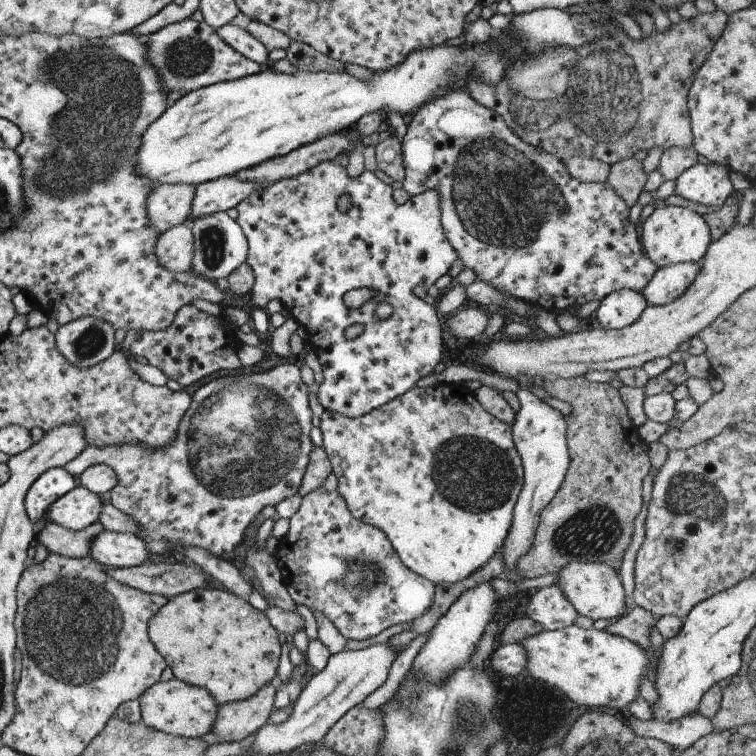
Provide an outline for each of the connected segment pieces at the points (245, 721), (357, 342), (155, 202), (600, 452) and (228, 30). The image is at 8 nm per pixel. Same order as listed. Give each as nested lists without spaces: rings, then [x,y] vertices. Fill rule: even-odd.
[[[271,683],[262,686],[254,696],[246,700],[220,705],[216,720],[212,724],[212,734],[222,743],[244,740],[260,730],[267,723],[274,710],[276,690]]]
[[[337,161],[320,162],[318,166],[310,168],[308,172],[303,172],[302,174],[298,174],[298,176],[282,179],[278,182],[266,185],[262,190],[254,192],[252,196],[248,196],[246,200],[242,200],[242,202],[236,206],[238,218],[236,218],[235,221],[240,225],[240,228],[242,228],[246,235],[249,246],[246,261],[248,265],[250,265],[250,268],[254,270],[255,281],[249,298],[239,298],[238,296],[233,296],[231,293],[227,293],[226,303],[222,305],[222,307],[224,308],[229,305],[233,308],[242,310],[247,308],[251,311],[255,308],[260,308],[260,310],[264,311],[266,310],[266,304],[270,301],[280,300],[285,308],[286,314],[292,316],[297,320],[299,325],[306,328],[306,332],[309,334],[308,342],[311,343],[322,365],[324,381],[319,384],[317,392],[318,401],[326,411],[340,413],[350,418],[364,416],[371,410],[380,408],[380,406],[384,406],[387,402],[402,396],[402,394],[412,387],[416,387],[416,382],[418,382],[420,378],[428,376],[428,374],[436,368],[436,364],[442,360],[442,356],[444,356],[444,336],[442,336],[444,330],[442,330],[442,322],[438,319],[436,309],[431,303],[431,300],[420,299],[414,295],[415,286],[425,286],[427,288],[432,286],[440,276],[447,274],[452,264],[454,264],[458,258],[455,248],[450,244],[448,238],[446,238],[446,234],[444,234],[441,223],[440,196],[438,196],[436,190],[427,190],[426,192],[420,192],[419,195],[410,196],[407,202],[400,205],[394,201],[392,191],[392,187],[376,177],[373,172],[364,170],[358,178],[350,178],[346,169],[342,168]],[[342,194],[348,194],[348,196],[350,196],[350,204],[352,204],[346,212],[340,212],[338,210],[338,198],[340,198]],[[359,288],[372,288],[376,294],[374,294],[364,306],[352,308],[352,310],[350,310],[350,308],[344,304],[342,298],[344,298],[346,292]],[[380,302],[388,302],[388,304],[392,306],[392,316],[390,316],[388,320],[378,320],[378,318],[374,316],[374,310],[376,310],[376,306],[378,306]],[[352,324],[362,324],[365,329],[362,334],[354,338],[354,340],[348,340],[348,338],[344,336],[344,329]]]
[[[184,183],[153,187],[146,202],[150,224],[160,233],[173,226],[186,224],[192,212],[196,187]]]
[[[584,377],[543,381],[543,383],[544,390],[551,397],[568,402],[572,406],[572,414],[566,417],[568,424],[566,440],[570,462],[560,488],[540,514],[532,548],[518,560],[516,568],[523,579],[558,573],[572,562],[604,563],[614,570],[619,570],[624,552],[632,542],[634,520],[644,506],[643,480],[651,467],[648,444],[640,438],[639,427],[628,417],[618,389],[610,383],[593,382]]]
[[[225,24],[217,29],[218,36],[242,56],[257,62],[263,67],[269,66],[268,50],[258,42],[250,32],[234,24]]]

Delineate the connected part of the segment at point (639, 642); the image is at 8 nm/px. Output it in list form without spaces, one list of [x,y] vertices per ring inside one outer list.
[[[636,605],[620,620],[606,627],[605,631],[627,638],[630,642],[634,642],[636,646],[647,650],[651,645],[650,630],[654,628],[656,621],[655,614]]]

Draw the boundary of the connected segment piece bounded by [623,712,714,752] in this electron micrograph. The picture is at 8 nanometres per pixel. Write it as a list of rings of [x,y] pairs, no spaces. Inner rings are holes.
[[[697,712],[686,714],[686,716],[682,716],[682,720],[668,722],[668,724],[652,719],[640,720],[633,715],[623,721],[628,728],[632,728],[632,732],[636,736],[666,742],[668,746],[678,752],[692,746],[703,736],[714,733],[714,724],[712,724],[711,718]]]

